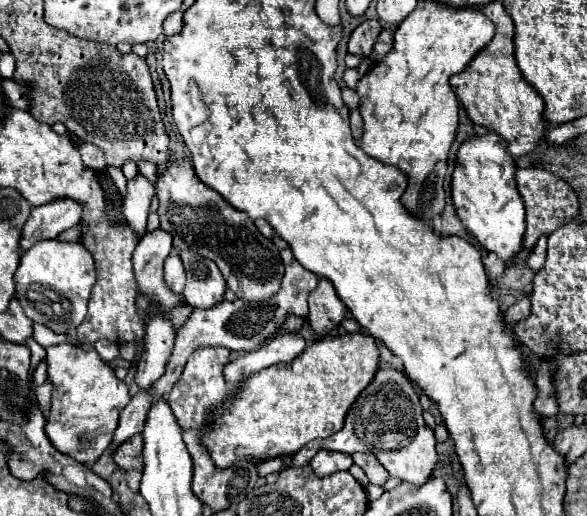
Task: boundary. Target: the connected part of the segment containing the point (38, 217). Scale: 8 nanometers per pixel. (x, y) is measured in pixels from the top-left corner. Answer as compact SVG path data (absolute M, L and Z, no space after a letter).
M60 198L46 206L32 208L32 214L22 230L20 248L28 250L38 240L56 238L60 232L78 226L82 214L84 214L84 206L72 198Z

